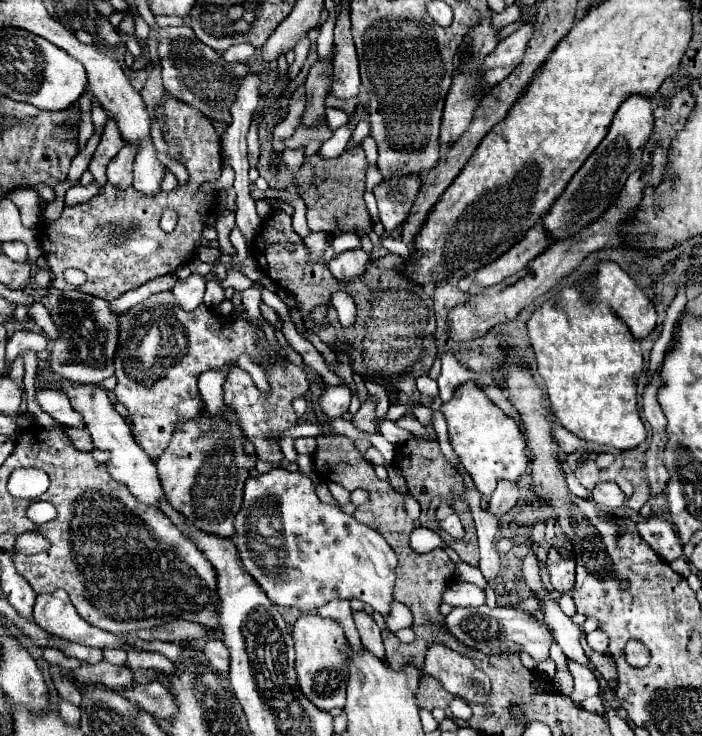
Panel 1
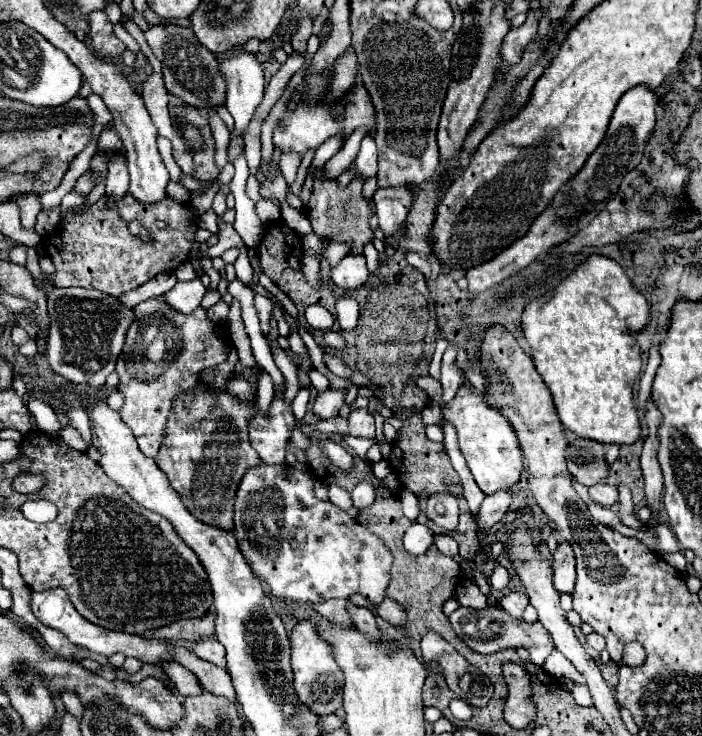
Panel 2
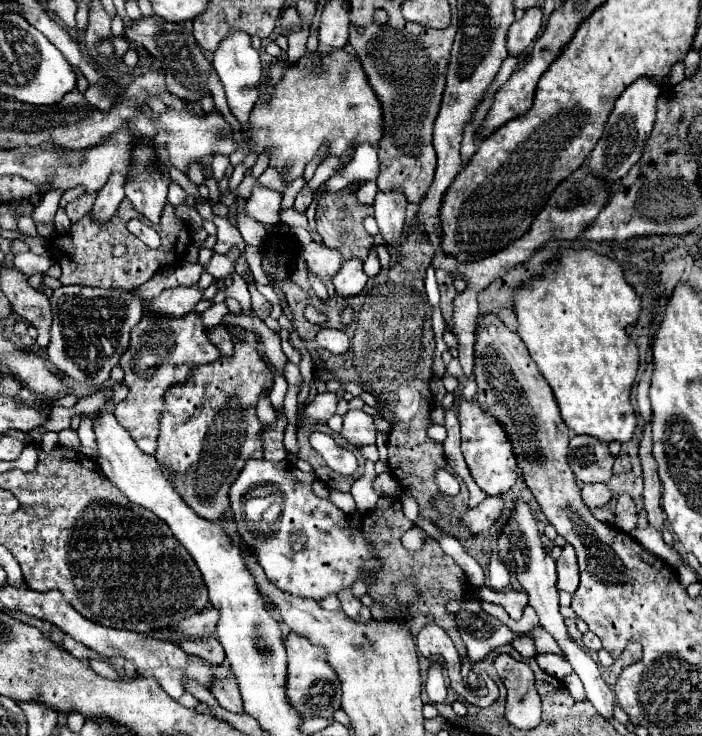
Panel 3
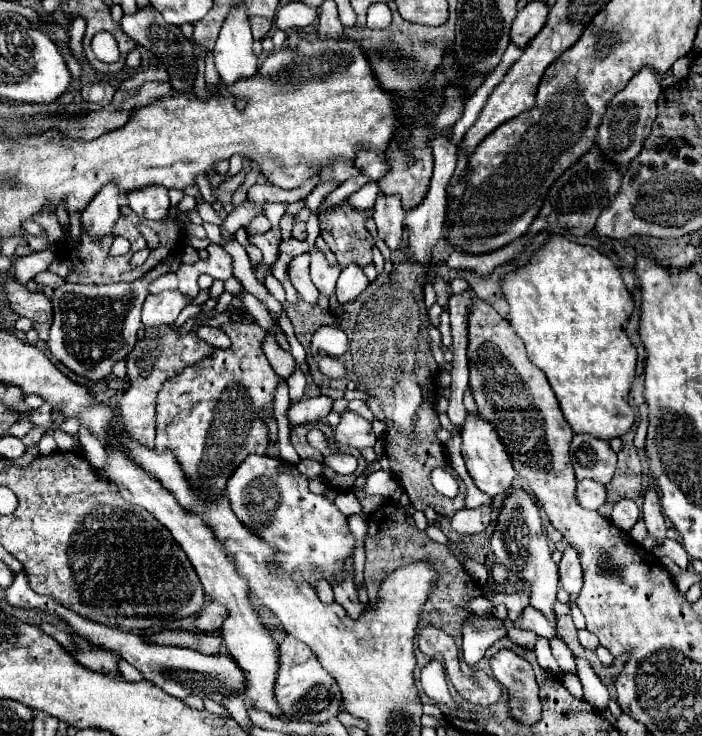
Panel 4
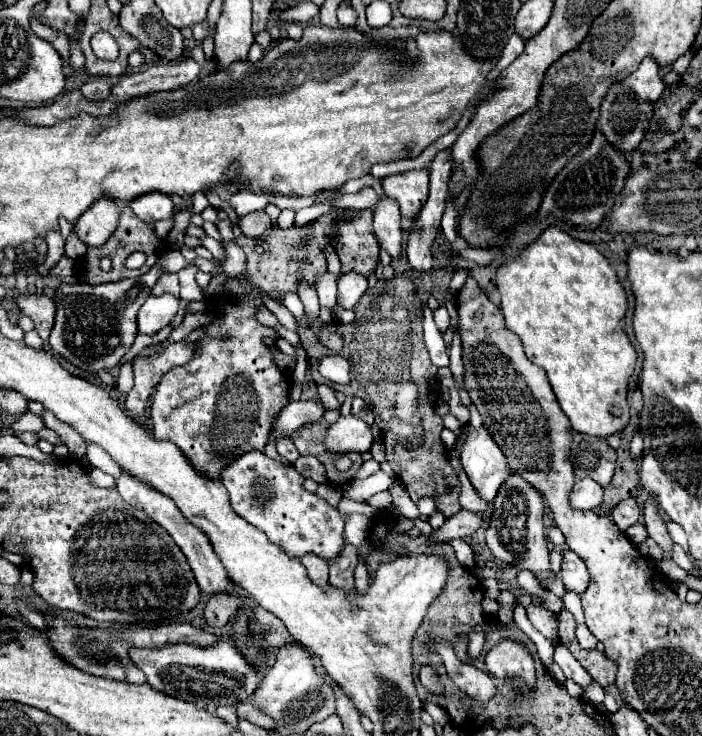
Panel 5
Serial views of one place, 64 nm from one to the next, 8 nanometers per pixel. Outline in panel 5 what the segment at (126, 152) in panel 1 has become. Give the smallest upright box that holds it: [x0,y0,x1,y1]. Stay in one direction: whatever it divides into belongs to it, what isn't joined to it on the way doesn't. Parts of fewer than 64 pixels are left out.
[76,196,120,246]

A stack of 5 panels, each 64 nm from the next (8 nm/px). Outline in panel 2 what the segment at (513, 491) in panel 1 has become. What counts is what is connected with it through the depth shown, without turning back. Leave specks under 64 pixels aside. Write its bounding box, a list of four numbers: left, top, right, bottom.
[476,490,512,526]

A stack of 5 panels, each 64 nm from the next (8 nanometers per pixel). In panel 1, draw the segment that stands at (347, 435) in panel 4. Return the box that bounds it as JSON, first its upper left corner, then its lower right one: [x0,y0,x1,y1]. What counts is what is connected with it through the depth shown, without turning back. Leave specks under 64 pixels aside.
[352,398,378,432]

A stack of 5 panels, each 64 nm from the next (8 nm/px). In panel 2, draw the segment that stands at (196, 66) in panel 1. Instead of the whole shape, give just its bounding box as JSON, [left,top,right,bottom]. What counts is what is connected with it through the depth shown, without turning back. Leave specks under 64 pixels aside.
[144,26,226,108]

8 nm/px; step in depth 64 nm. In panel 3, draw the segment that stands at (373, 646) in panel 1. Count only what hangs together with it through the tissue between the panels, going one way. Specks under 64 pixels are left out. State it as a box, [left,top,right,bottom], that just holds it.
[338,590,372,622]

